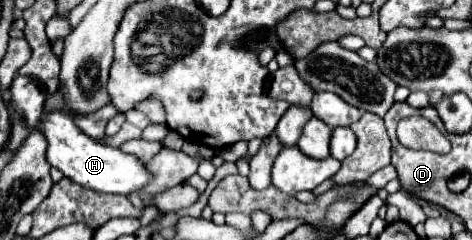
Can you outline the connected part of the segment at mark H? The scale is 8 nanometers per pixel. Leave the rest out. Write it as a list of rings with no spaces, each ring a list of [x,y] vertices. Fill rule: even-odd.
[[[59,111],[43,113],[37,127],[45,139],[47,139],[47,153],[45,159],[51,167],[57,167],[63,171],[63,175],[87,189],[103,191],[103,193],[121,193],[129,195],[131,191],[139,191],[151,181],[151,173],[145,169],[143,163],[135,155],[127,155],[115,147],[101,145],[91,137],[85,137],[85,133],[73,123],[69,115],[63,115]]]

